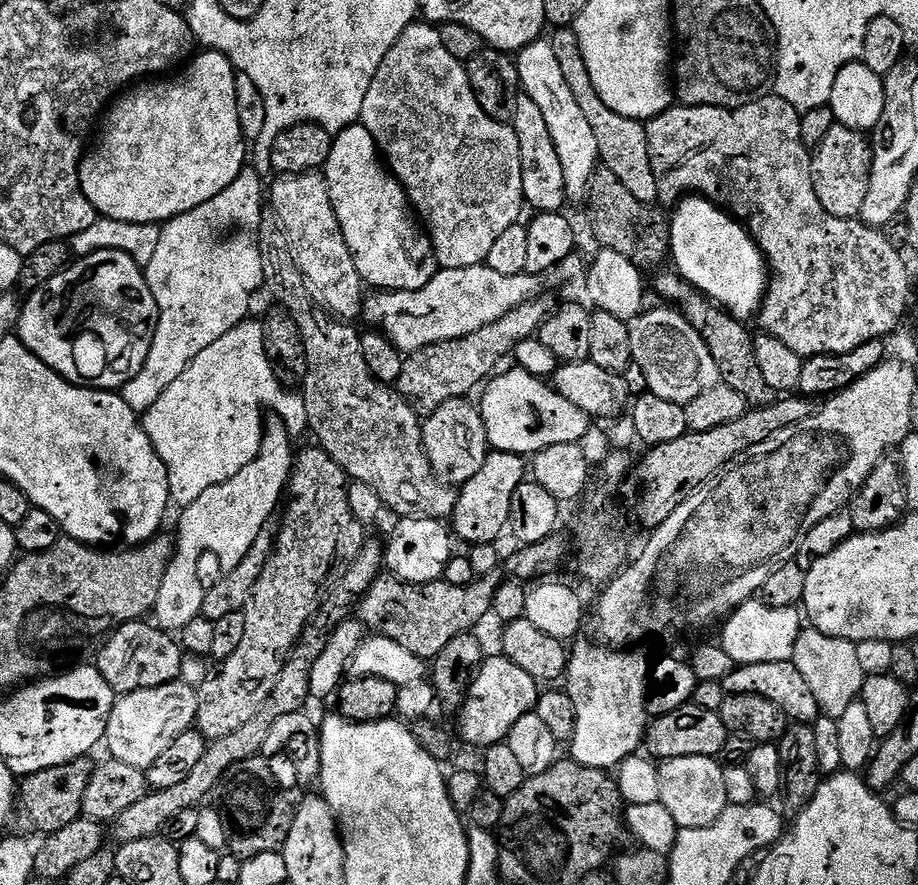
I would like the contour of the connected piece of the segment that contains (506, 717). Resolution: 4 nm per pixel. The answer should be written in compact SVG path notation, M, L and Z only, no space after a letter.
M503 654L489 655L472 677L468 697L458 713L459 739L464 739L479 750L505 743L510 730L514 730L518 723L518 718L526 718L526 714L535 712L541 693L541 685L534 678L530 678L530 674L522 670L522 666L514 666L514 662L510 662Z

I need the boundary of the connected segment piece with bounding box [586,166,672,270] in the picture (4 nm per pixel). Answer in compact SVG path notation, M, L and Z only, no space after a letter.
M597 167L594 178L588 187L586 205L588 204L588 220L592 223L592 232L596 235L600 248L614 250L614 254L622 254L630 258L641 270L656 270L663 260L669 259L672 251L672 239L668 233L669 221L651 204L638 202L622 182L606 167Z

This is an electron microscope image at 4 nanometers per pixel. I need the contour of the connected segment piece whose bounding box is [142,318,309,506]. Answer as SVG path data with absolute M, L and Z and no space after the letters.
M249 318L234 326L230 334L222 334L218 342L206 346L206 350L202 350L202 354L198 354L198 358L194 358L186 370L182 370L182 378L170 382L170 390L166 390L166 394L162 394L162 398L158 398L158 402L143 413L142 423L146 434L168 471L168 495L173 505L186 506L194 502L194 498L206 494L210 486L218 486L234 478L238 470L250 466L250 462L258 458L266 423L264 408L272 408L268 410L280 417L294 438L300 438L303 432L309 431L303 395L278 382L266 358L264 325L259 319Z

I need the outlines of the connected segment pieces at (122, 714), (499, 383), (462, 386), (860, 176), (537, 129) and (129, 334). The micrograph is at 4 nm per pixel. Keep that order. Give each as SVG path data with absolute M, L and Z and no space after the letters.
M178 679L166 686L117 695L110 710L106 733L106 745L112 751L109 752L111 759L147 770L158 758L162 758L162 754L166 754L166 750L170 750L170 742L174 742L178 734L189 731L195 725L198 710L196 688L184 683L183 679Z
M519 366L493 375L483 385L484 397L478 400L489 445L498 452L513 452L528 458L546 446L578 444L590 427L590 417L578 406L566 402L547 379L532 376Z
M541 294L536 299L527 300L522 306L510 310L510 314L498 318L498 322L490 322L490 326L482 326L482 330L474 330L474 334L466 334L466 338L454 338L450 342L438 342L411 353L405 359L402 374L394 387L400 393L400 397L424 418L427 418L434 410L438 410L438 406L442 406L442 402L471 397L473 395L471 392L476 387L477 391L489 379L490 374L495 373L501 367L499 364L507 356L509 359L515 353L518 342L531 340L539 333L540 328L546 322L546 318L553 311L554 303L552 304L551 298L548 297L548 294Z
M836 123L822 138L822 142L812 152L812 177L818 202L834 218L855 220L866 203L866 190L870 190L870 170L872 169L872 144L865 135L858 138L858 132Z
M521 94L518 106L514 106L512 129L518 138L518 154L522 158L522 190L524 202L529 209L541 212L560 212L566 204L566 178L562 178L562 161L558 159L558 150L554 146L554 138L550 138L550 130L546 130L546 118L542 118L542 110L534 103L534 98Z
M104 249L73 259L64 271L50 278L50 282L37 288L27 299L20 310L20 341L69 384L120 390L138 374L138 370L142 370L146 354L150 354L150 346L154 342L160 311L158 302L154 302L154 294L150 294L144 268L130 254L122 250Z

